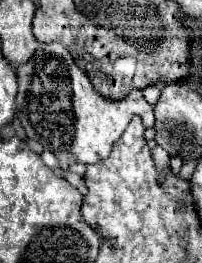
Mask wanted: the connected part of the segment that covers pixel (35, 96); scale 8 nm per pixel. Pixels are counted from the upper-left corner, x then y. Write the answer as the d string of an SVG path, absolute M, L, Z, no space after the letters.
M59 42L41 44L41 52L17 68L17 78L17 118L21 120L23 130L45 150L51 150L65 170L71 162L95 164L105 160L133 114L139 114L147 128L155 124L153 106L143 98L141 90L131 90L123 100L111 100L97 94L87 74Z

